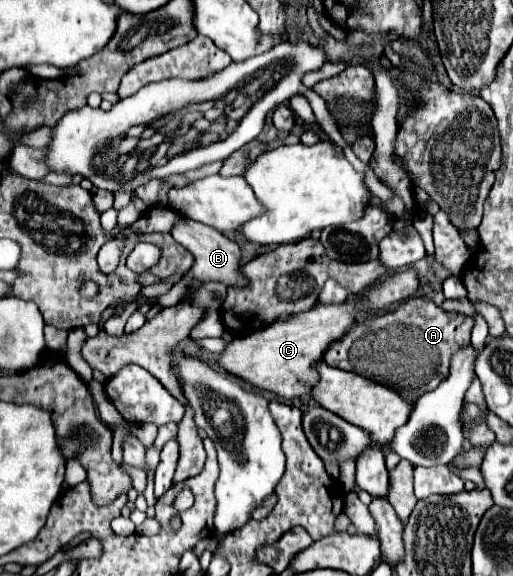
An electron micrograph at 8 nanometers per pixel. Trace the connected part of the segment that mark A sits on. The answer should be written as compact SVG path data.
M411 298L395 312L369 318L359 322L359 326L353 326L351 334L329 346L323 362L385 384L409 402L415 402L421 394L435 390L437 380L447 378L451 356L469 344L471 328L471 316L445 312L427 298Z

